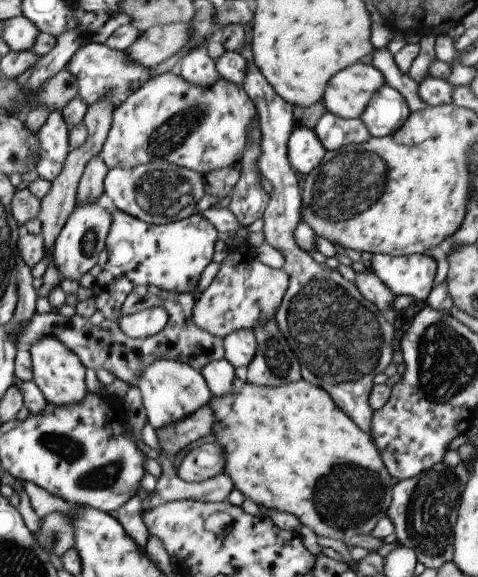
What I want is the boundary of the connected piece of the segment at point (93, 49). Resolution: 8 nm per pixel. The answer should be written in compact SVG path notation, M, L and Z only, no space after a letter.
M92 41L75 51L65 66L67 66L65 69L75 76L78 87L77 96L85 102L86 106L105 99L115 109L126 97L130 96L130 93L151 79L150 68L130 60L124 51L112 50L105 44Z

